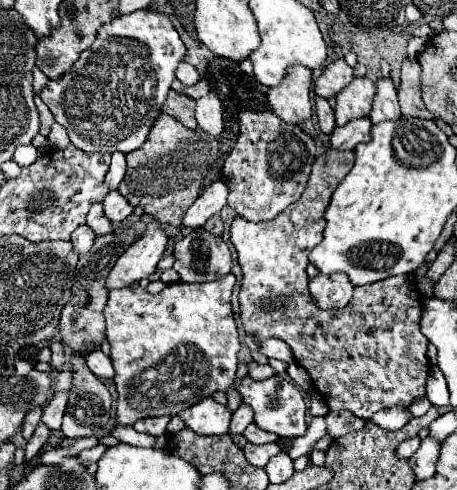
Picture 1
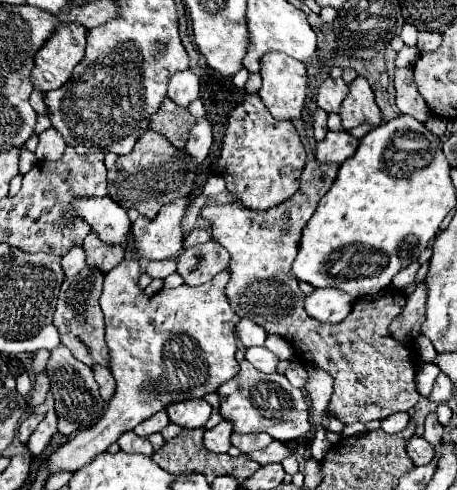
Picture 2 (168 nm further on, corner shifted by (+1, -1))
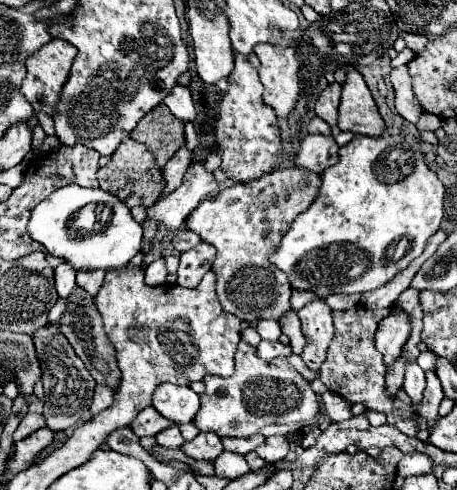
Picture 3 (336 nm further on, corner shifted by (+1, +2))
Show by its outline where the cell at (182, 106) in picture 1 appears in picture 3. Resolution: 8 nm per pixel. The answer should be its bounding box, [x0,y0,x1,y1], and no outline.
[129,104,185,168]

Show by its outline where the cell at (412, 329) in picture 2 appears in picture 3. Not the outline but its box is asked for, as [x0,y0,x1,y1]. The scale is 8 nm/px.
[375,312,411,372]

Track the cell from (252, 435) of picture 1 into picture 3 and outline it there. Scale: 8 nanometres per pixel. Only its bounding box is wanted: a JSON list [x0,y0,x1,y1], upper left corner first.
[221,436,265,454]

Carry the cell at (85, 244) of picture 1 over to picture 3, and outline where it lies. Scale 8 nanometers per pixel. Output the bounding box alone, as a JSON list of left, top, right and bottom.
[55,262,77,298]

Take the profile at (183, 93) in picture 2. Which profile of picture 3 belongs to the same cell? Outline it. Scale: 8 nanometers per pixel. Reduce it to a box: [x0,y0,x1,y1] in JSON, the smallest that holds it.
[165,86,195,122]

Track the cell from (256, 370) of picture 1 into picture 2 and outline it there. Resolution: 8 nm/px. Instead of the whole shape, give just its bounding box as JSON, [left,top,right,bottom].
[245,347,279,373]

